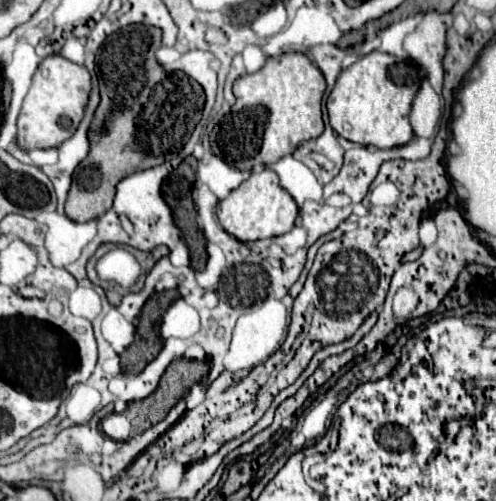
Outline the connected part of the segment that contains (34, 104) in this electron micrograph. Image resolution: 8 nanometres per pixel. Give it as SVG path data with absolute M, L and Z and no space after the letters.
M46 57L32 77L32 85L24 97L24 105L18 115L18 145L26 151L50 149L70 139L84 117L90 89L90 73L84 65L76 65L64 57Z

